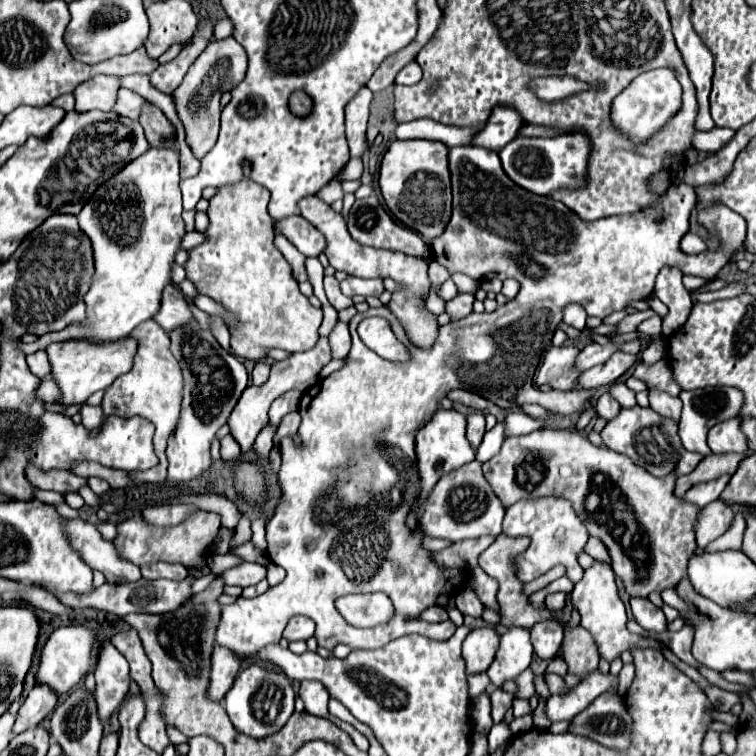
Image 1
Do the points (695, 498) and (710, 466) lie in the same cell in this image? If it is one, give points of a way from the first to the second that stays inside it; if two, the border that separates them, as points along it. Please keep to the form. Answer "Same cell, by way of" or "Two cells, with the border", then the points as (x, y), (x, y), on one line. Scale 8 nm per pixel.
Two cells, with the border (680, 498), (693, 485), (702, 482), (718, 480), (718, 478), (722, 476), (730, 476)

